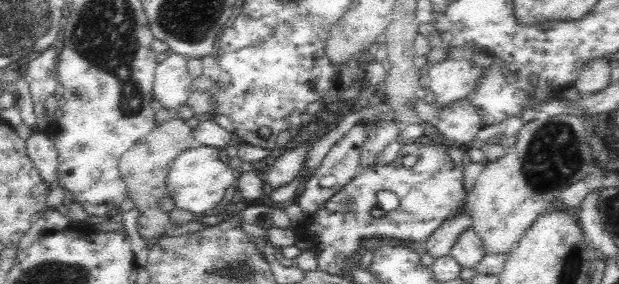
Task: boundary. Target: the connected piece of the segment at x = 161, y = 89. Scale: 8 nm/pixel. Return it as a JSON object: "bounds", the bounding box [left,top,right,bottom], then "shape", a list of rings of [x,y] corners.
{"bounds":[153,54,196,118],"shape":[[[171,54],[158,63],[153,77],[153,99],[167,109],[173,118],[180,118],[179,109],[186,105],[195,91],[196,79],[188,74],[187,61],[182,55]]]}

